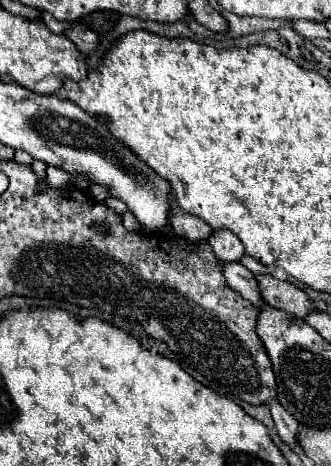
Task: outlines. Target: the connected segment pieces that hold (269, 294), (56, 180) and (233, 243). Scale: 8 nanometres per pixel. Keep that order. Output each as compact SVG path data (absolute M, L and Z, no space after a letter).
M256 275L258 285L262 287L262 299L264 303L282 309L294 317L304 319L308 315L308 311L312 311L314 307L310 305L308 297L304 291L300 291L298 287L294 287L288 281L280 281L272 275Z
M54 167L54 171L50 171L50 175L46 179L48 179L50 187L56 187L56 189L58 187L64 189L70 183L70 175L66 175L66 171L62 171L62 167Z
M216 229L208 237L208 243L220 261L238 261L246 251L242 241L228 229Z

